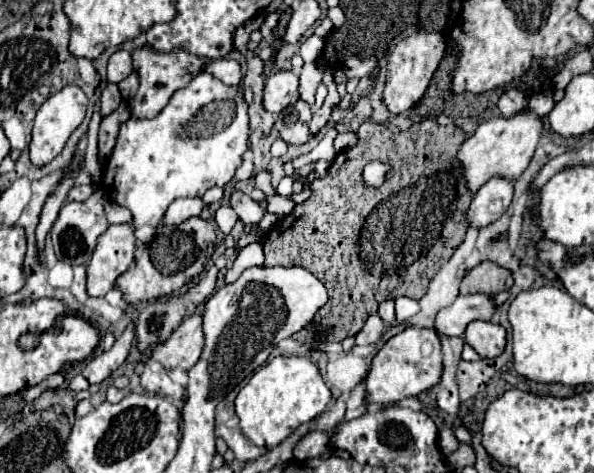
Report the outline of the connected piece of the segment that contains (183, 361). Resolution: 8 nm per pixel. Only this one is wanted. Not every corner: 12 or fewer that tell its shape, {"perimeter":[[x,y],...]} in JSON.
{"perimeter":[[201,315],[185,319],[151,359],[189,371],[203,351]]}

